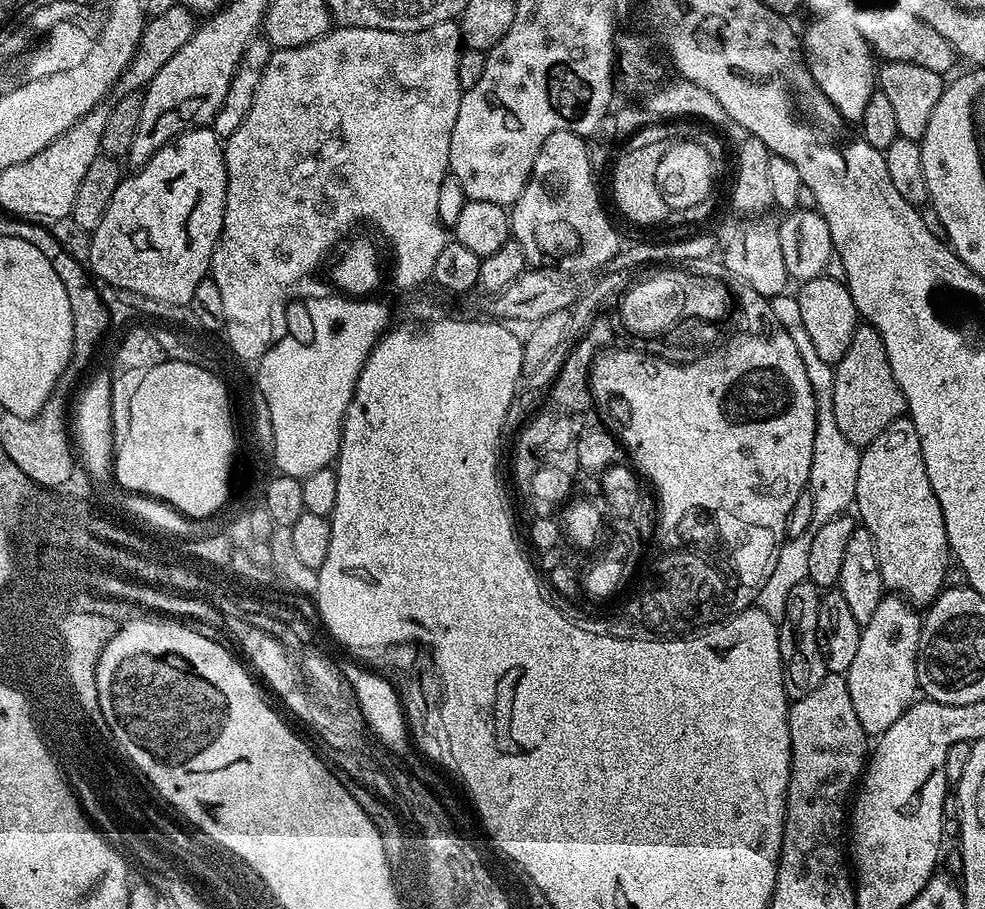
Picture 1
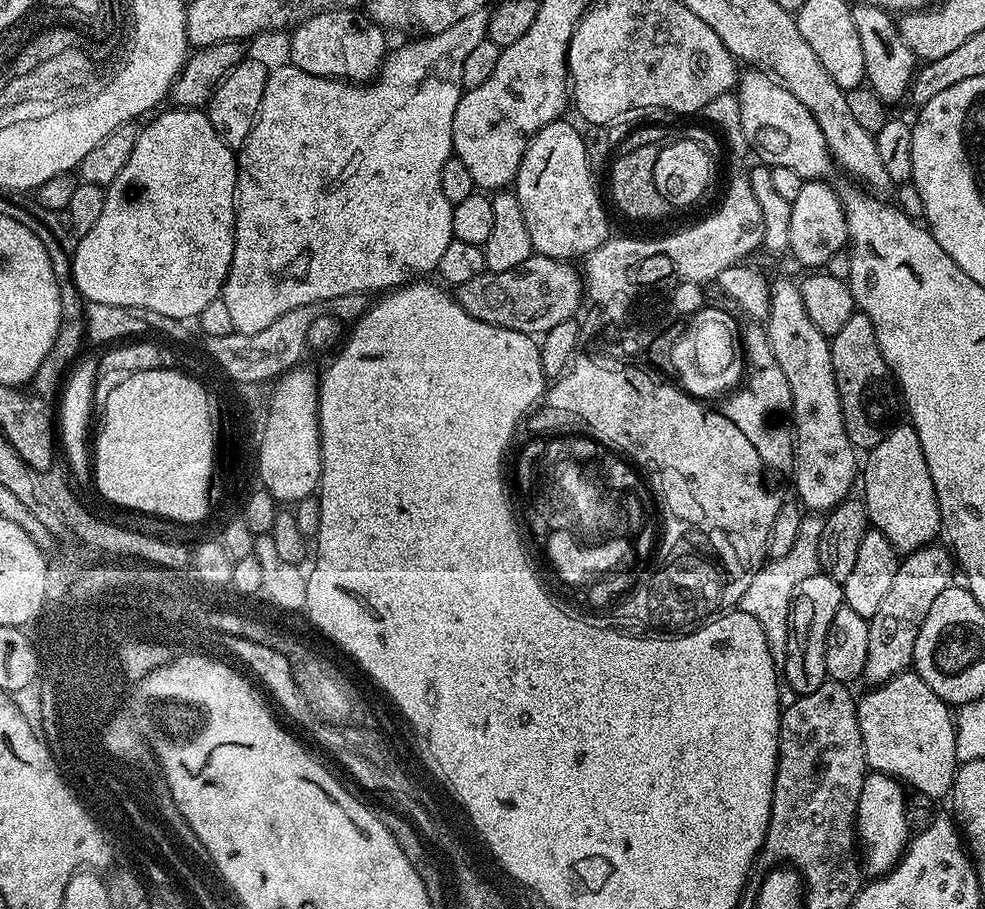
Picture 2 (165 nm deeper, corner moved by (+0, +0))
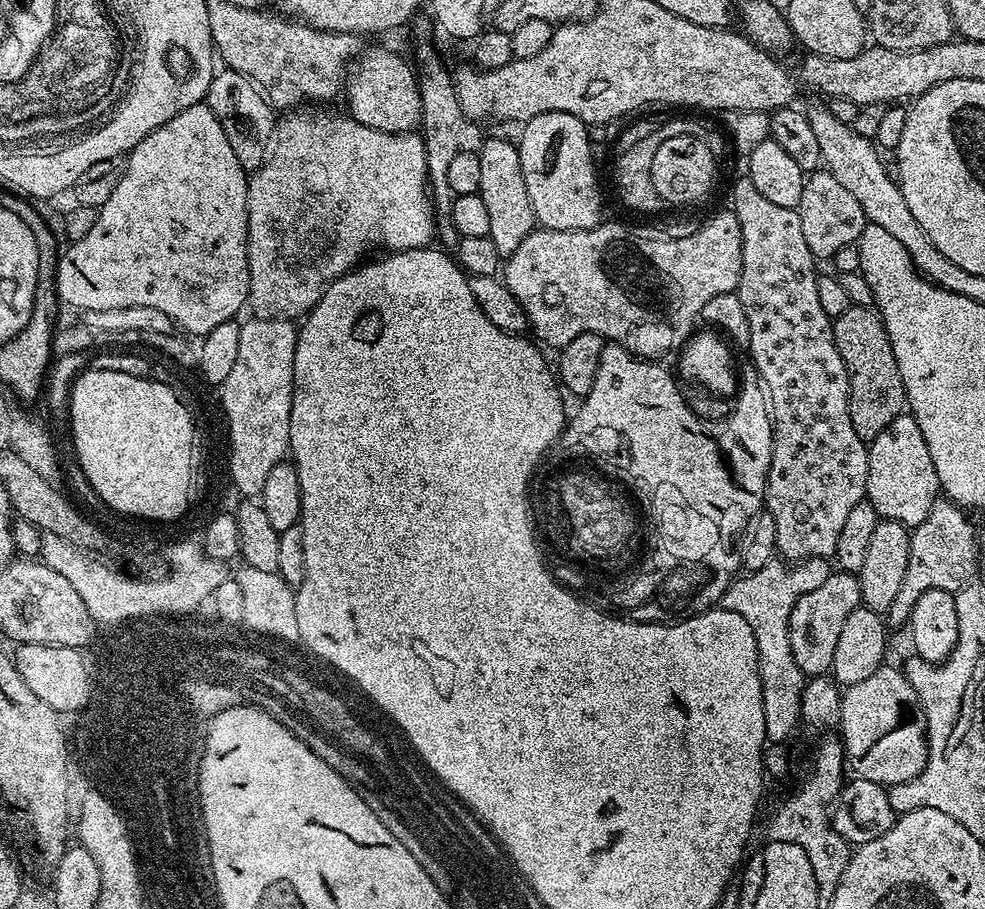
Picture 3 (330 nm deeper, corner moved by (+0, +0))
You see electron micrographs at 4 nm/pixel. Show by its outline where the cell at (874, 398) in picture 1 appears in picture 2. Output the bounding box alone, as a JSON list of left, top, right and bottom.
[830,310,902,450]

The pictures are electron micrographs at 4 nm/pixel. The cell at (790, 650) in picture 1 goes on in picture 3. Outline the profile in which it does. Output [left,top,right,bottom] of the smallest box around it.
[788,571,861,677]

